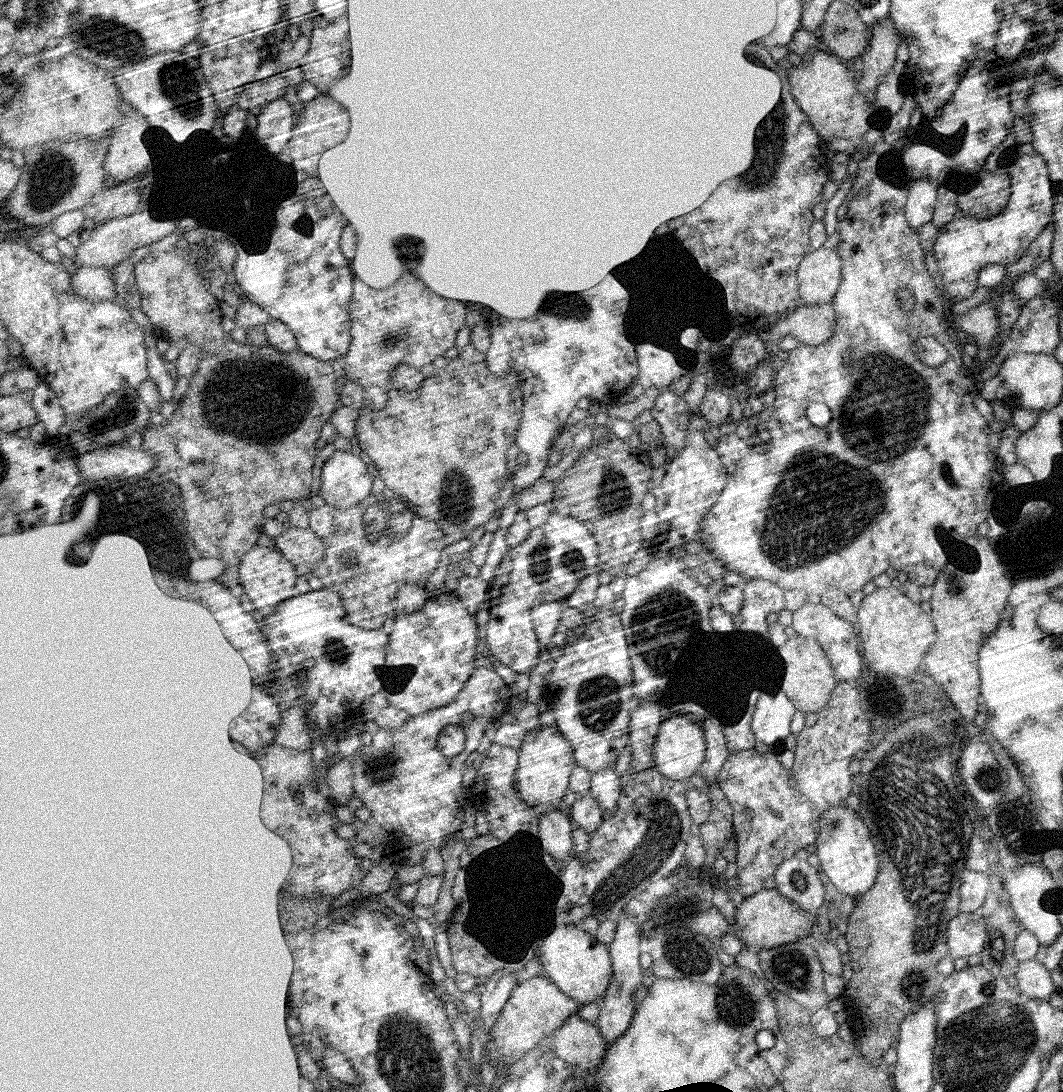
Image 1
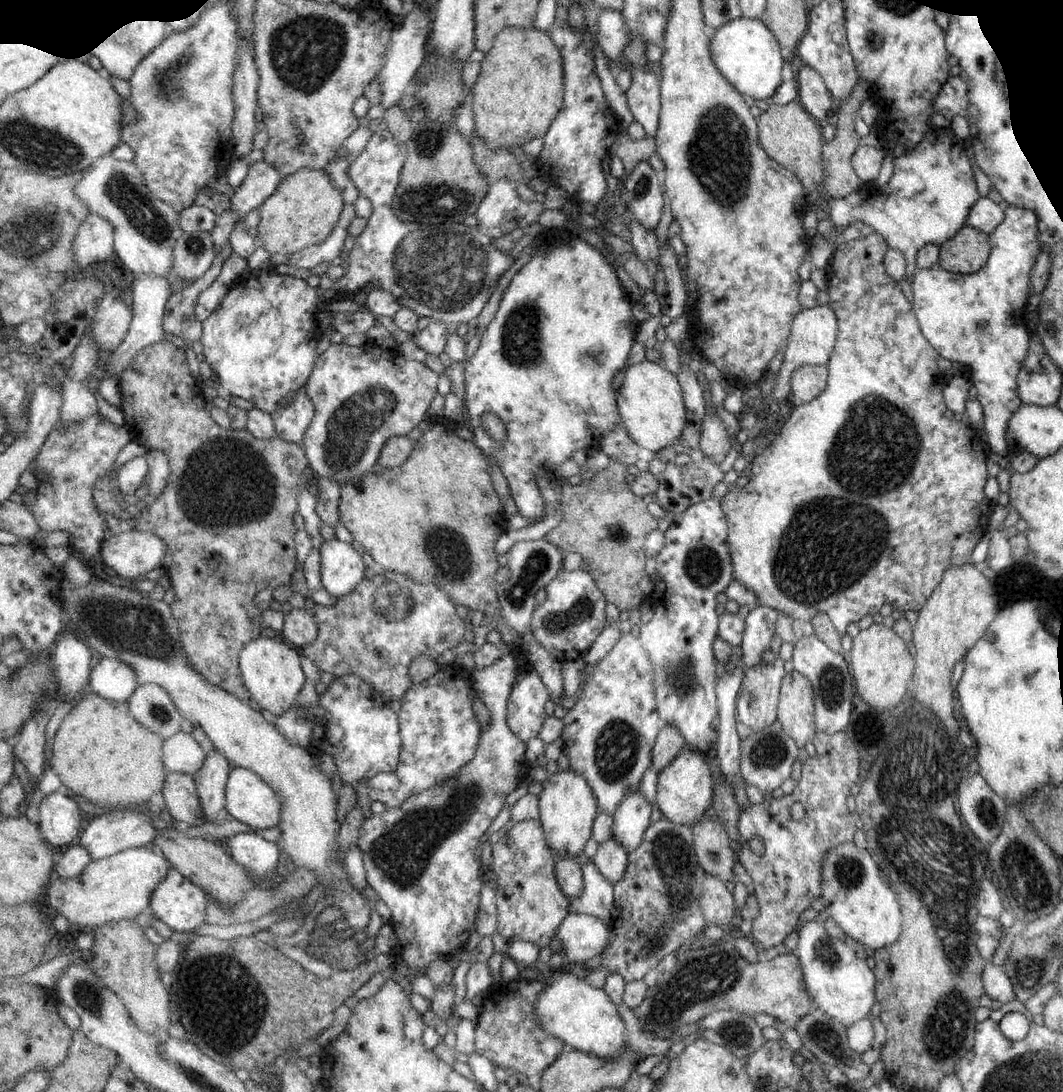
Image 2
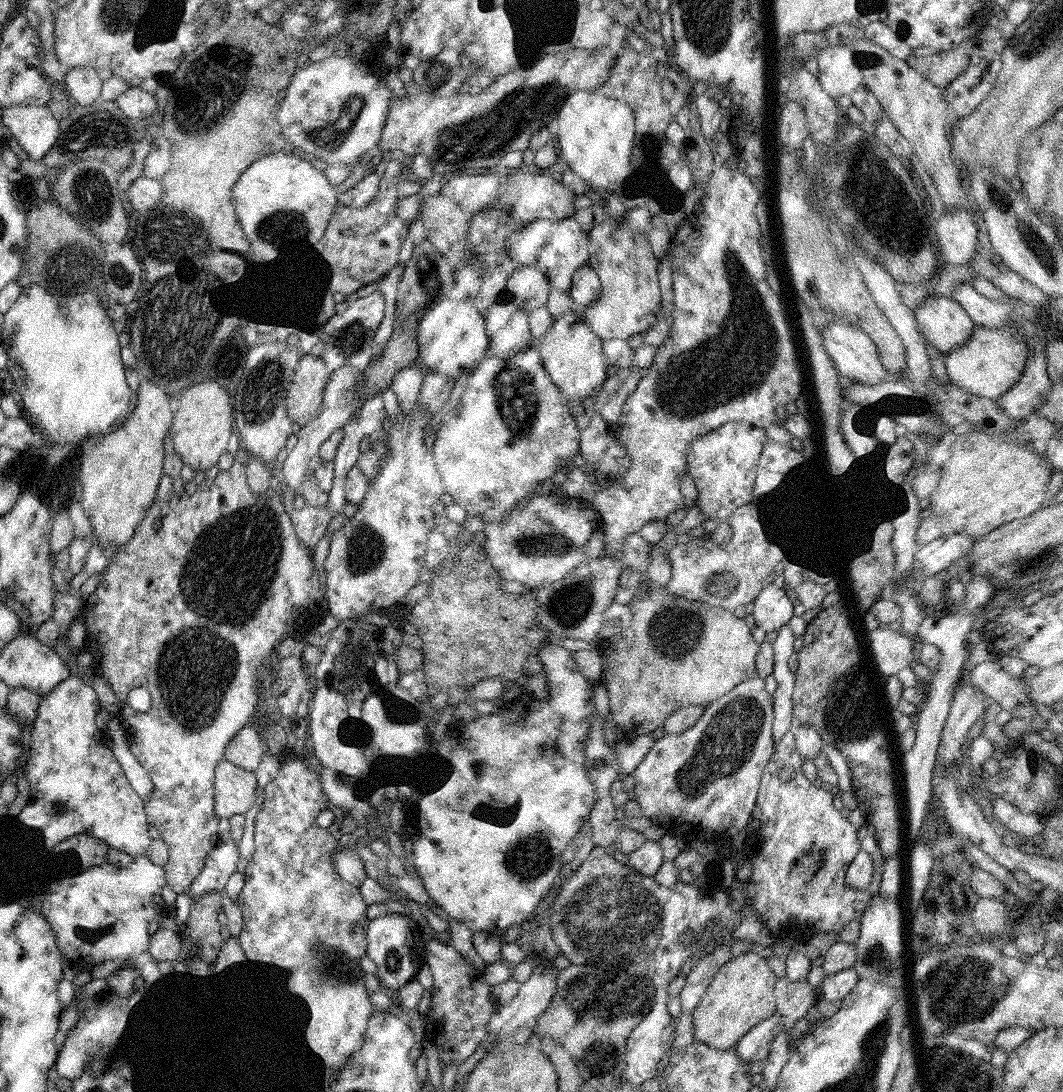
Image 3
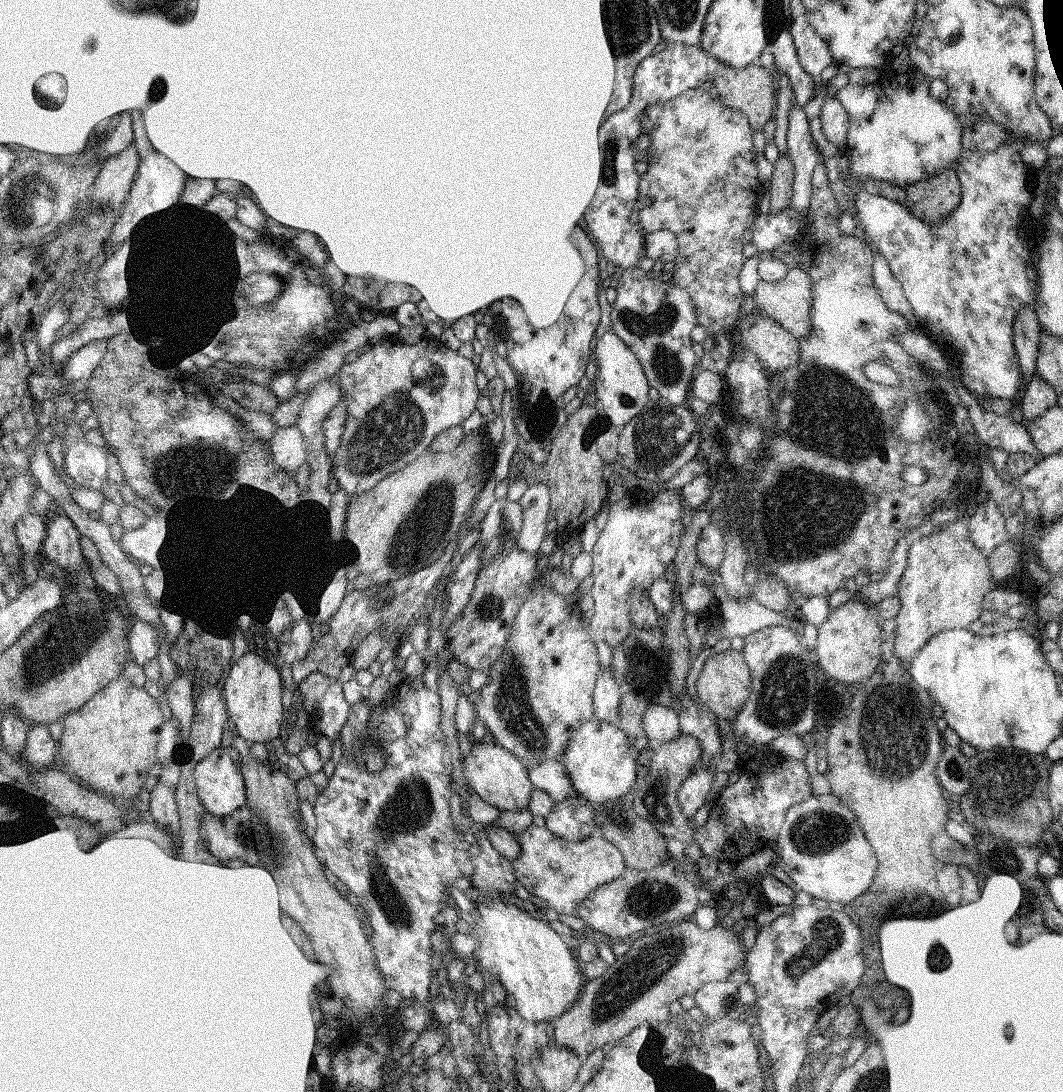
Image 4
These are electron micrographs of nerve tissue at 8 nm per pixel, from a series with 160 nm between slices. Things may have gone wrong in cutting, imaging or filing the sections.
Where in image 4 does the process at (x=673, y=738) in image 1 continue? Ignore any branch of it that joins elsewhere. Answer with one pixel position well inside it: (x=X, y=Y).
(x=601, y=762)

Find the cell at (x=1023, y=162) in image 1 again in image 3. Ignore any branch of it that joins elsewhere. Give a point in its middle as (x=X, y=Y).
(x=80, y=790)

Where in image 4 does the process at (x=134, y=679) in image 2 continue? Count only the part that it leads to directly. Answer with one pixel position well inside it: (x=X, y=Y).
(x=145, y=641)

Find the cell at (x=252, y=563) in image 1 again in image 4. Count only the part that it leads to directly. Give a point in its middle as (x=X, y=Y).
(x=254, y=694)

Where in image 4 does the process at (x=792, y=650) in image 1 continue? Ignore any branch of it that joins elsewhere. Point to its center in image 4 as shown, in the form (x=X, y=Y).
(x=724, y=683)

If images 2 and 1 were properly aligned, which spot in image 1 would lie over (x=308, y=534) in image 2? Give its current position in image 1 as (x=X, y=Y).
(x=319, y=453)

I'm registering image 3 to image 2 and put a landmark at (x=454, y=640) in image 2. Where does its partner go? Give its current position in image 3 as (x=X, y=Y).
(x=683, y=543)

